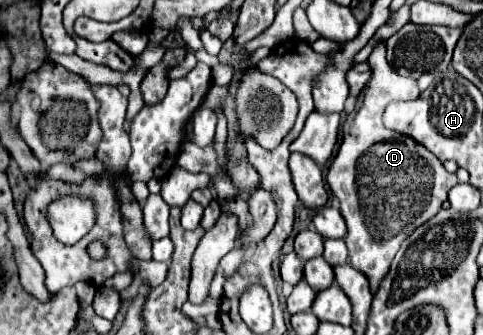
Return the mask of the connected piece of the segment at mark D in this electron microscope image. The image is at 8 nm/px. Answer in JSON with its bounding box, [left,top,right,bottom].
[327,40,457,294]

